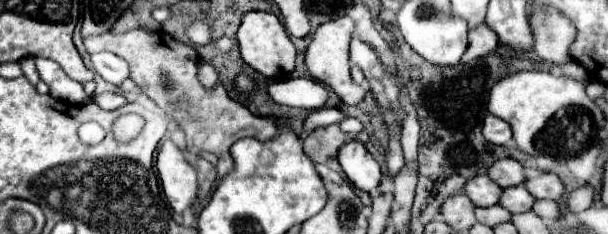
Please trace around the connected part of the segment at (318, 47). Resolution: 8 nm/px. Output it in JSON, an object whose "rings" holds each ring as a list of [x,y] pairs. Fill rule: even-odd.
{"rings":[[[342,16],[342,18],[338,18],[338,20],[330,20],[330,22],[318,26],[318,30],[316,30],[314,36],[312,36],[310,46],[306,48],[306,58],[304,58],[310,76],[312,76],[314,80],[326,84],[328,88],[332,88],[332,90],[340,96],[340,100],[342,100],[344,104],[358,104],[358,102],[364,98],[364,94],[366,94],[366,90],[364,90],[362,86],[354,84],[352,78],[350,78],[348,44],[350,44],[352,32],[354,32],[354,22],[352,22],[352,18],[348,18],[348,16]]]}

